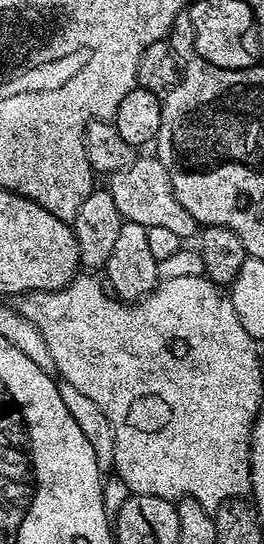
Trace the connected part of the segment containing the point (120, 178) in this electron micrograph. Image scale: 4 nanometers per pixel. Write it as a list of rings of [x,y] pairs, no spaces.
[[[137,157],[125,168],[112,172],[108,179],[107,189],[115,197],[115,209],[119,209],[124,222],[144,227],[159,225],[163,229],[168,229],[170,233],[175,233],[183,241],[189,241],[196,233],[197,215],[179,203],[172,185],[173,176],[160,159]]]

